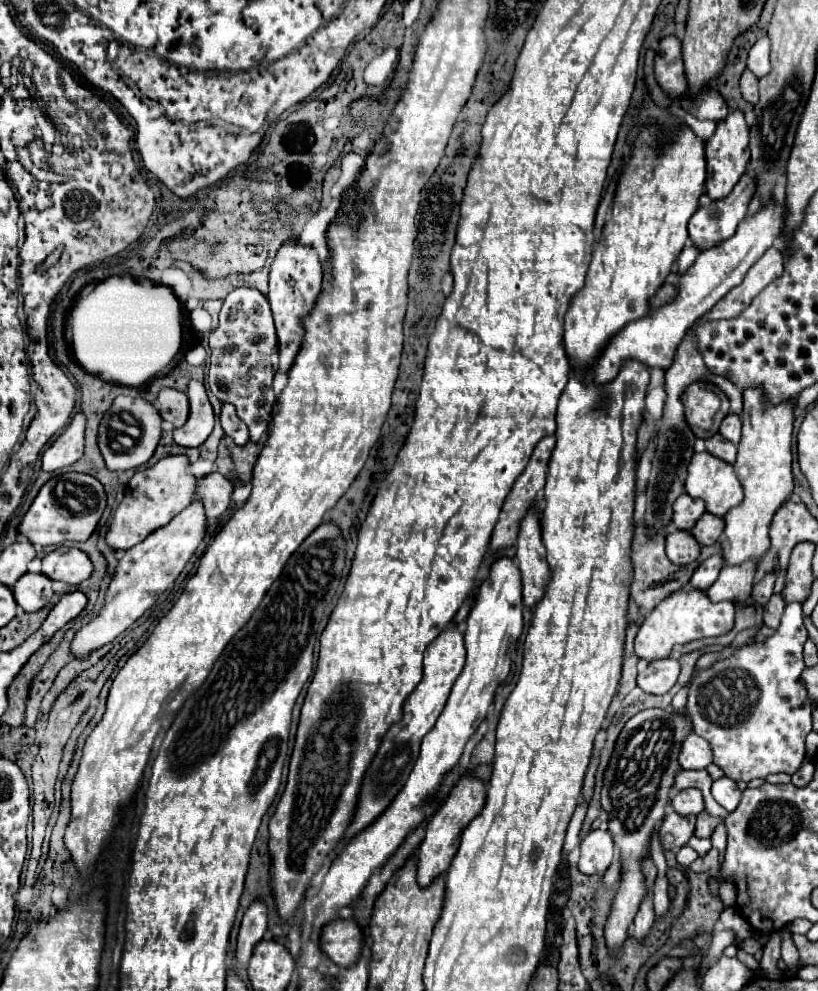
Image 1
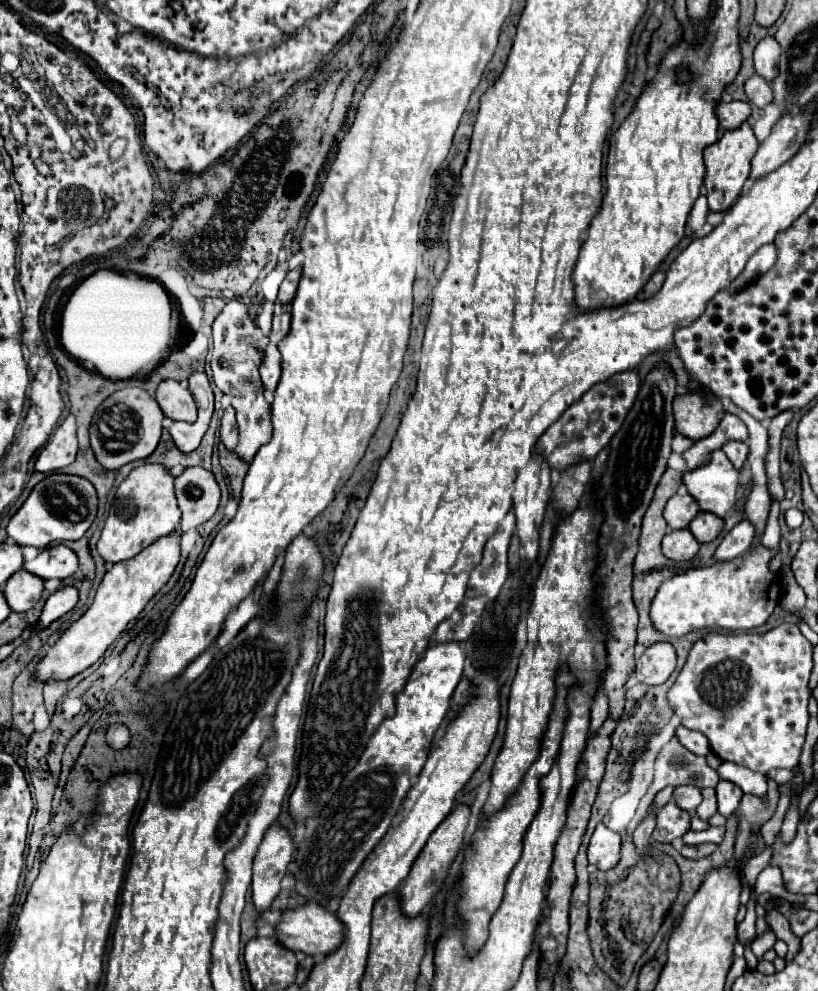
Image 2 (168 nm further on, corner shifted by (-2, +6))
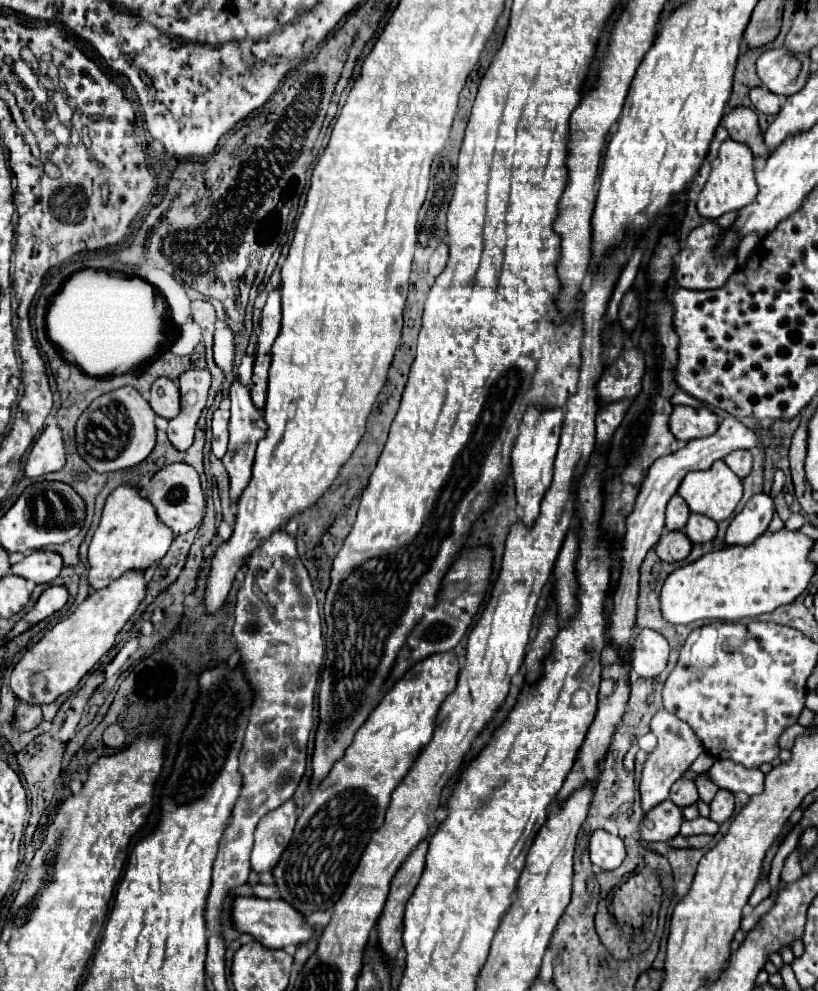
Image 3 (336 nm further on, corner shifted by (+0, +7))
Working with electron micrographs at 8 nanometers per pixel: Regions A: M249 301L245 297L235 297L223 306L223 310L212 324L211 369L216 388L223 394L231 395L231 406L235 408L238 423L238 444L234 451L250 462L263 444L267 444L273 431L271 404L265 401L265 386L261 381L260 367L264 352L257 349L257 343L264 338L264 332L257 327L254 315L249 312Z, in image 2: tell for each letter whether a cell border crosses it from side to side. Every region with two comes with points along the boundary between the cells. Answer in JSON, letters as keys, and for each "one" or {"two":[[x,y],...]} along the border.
{"A":"one"}

